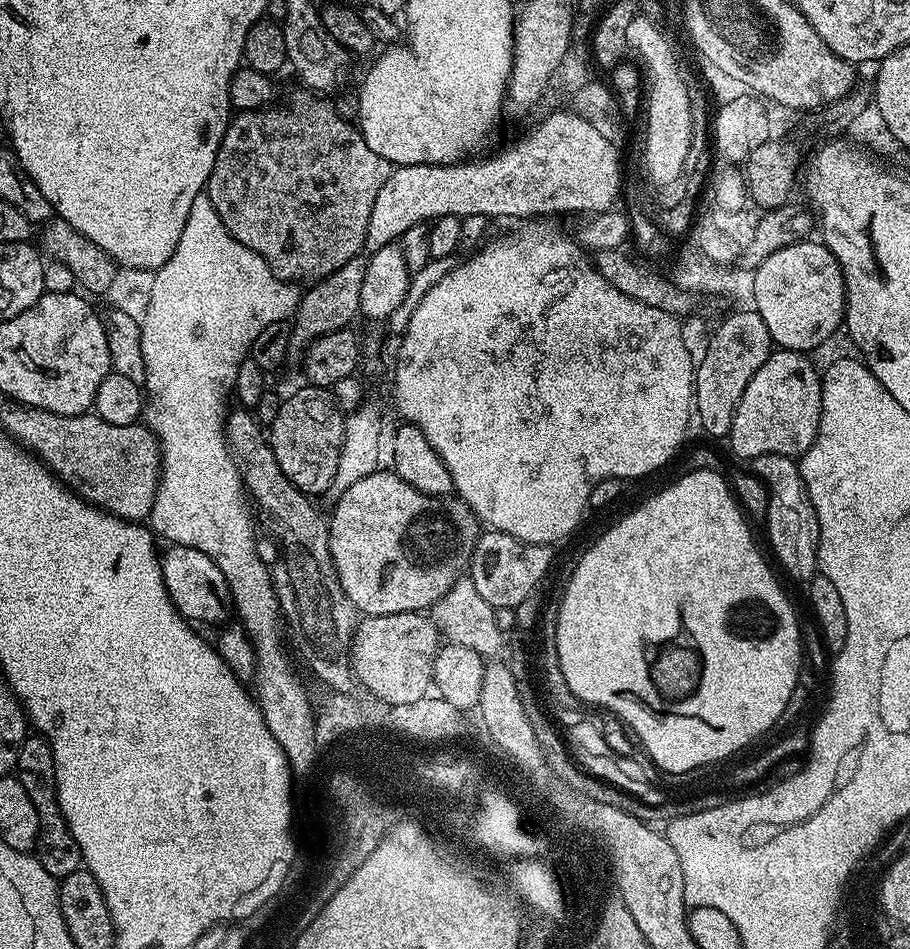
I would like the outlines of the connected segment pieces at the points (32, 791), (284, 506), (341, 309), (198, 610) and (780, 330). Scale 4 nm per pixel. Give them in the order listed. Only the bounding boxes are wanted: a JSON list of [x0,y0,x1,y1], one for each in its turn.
[[14,734,82,878],[226,410,360,693],[289,253,369,354],[160,544,234,624],[751,238,844,353]]

